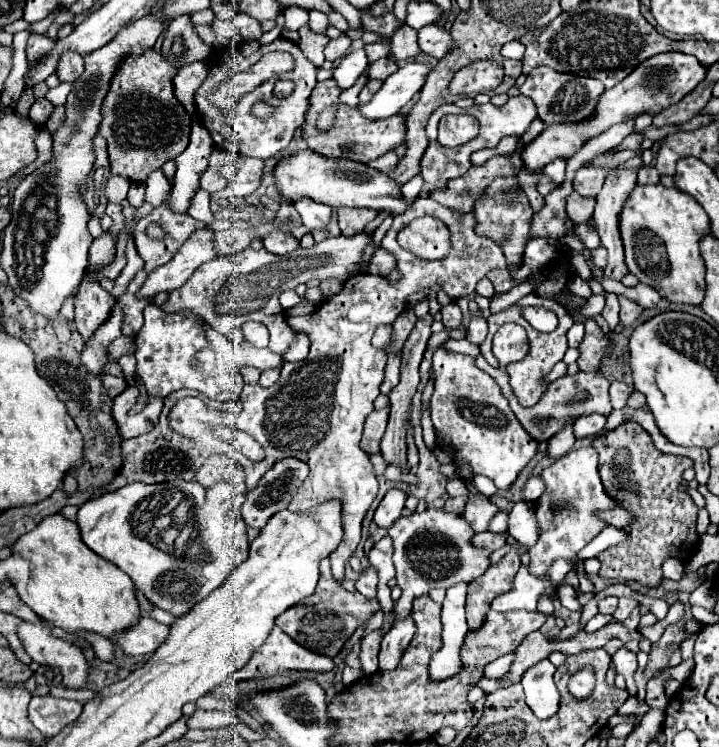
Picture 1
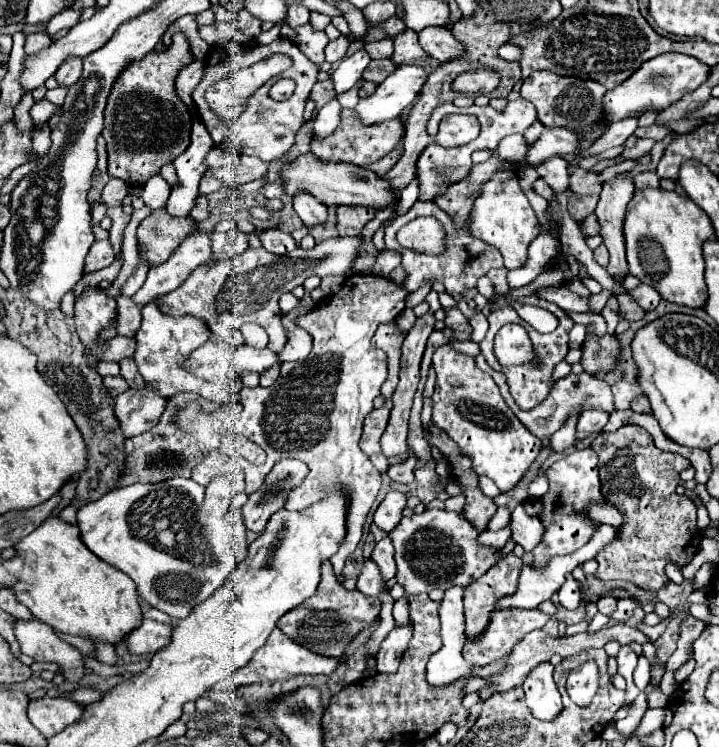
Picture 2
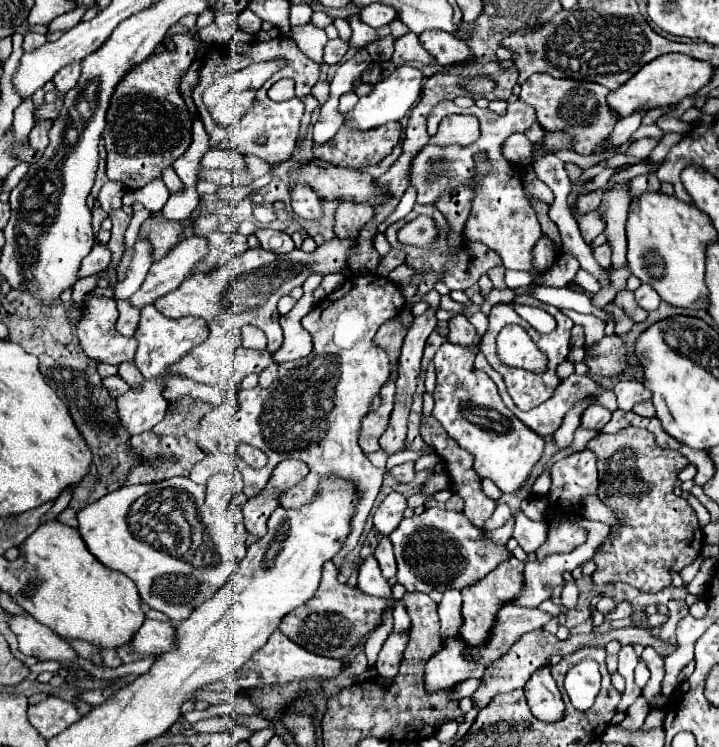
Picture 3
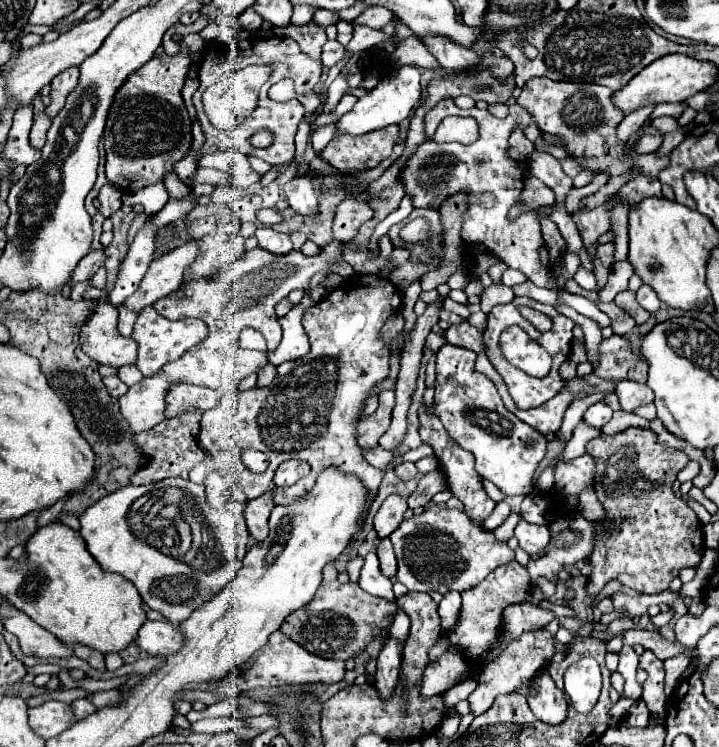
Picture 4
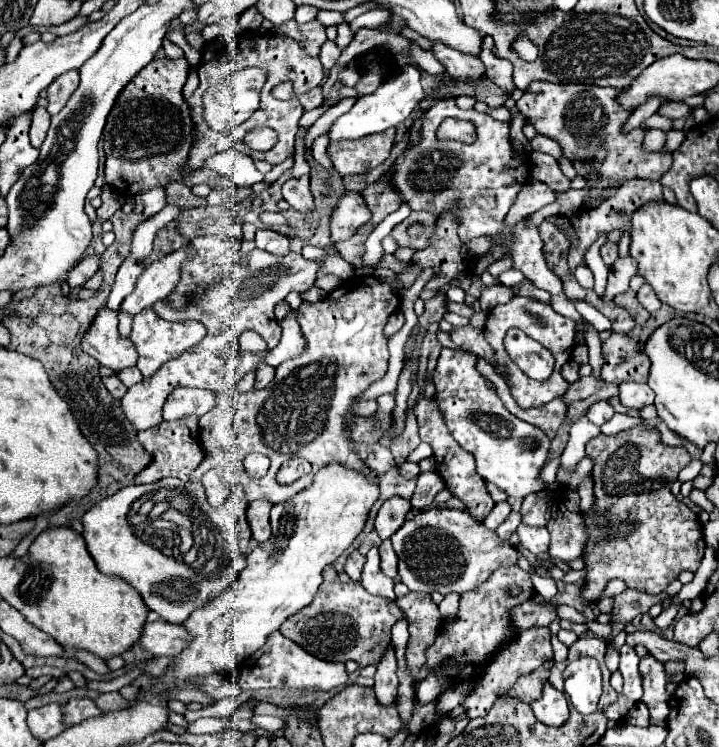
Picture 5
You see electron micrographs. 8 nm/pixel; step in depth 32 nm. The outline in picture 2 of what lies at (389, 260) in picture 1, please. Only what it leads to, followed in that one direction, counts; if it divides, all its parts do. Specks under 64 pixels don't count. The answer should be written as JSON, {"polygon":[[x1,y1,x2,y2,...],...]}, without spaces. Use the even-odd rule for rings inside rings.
{"polygon":[[386,250,386,252,382,252,382,254,378,256,372,272,374,272,376,276,384,276,384,278,386,278,396,266,400,266,400,254,394,252,394,250]]}

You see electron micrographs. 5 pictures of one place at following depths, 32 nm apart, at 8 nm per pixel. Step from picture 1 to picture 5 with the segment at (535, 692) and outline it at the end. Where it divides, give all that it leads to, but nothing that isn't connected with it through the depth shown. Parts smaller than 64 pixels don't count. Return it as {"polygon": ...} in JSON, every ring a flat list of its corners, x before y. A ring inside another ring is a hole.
{"polygon":[[546,684,542,700,536,700,536,704,532,704,532,710,534,716,546,726,558,728,568,720,568,702,564,694,554,690,550,684]]}

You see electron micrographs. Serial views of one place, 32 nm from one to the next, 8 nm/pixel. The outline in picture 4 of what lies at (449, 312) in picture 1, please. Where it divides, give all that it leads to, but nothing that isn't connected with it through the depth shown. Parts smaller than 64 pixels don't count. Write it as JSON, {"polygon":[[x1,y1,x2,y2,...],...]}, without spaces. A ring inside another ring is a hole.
{"polygon":[[462,322,458,326,450,326,450,330,446,332,446,338,448,338,450,344,468,348,468,350,472,350,476,354,486,352,486,346,484,346,480,330,474,328,474,326,470,326,468,322]]}

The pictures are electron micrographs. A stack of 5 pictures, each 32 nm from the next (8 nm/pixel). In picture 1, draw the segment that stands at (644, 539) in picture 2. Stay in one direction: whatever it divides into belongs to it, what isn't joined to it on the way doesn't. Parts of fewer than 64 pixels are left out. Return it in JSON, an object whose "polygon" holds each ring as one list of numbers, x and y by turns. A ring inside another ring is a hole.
{"polygon":[[624,422,612,432,602,432,592,446,600,454,600,478,606,494,626,508,634,522,626,526,628,540,598,554,600,576,616,580,636,580,648,588,658,588,664,580,662,564,668,558,688,562,698,548,696,532,698,508,686,492,680,492,682,470,692,468,690,458,656,450,650,434,636,422]]}

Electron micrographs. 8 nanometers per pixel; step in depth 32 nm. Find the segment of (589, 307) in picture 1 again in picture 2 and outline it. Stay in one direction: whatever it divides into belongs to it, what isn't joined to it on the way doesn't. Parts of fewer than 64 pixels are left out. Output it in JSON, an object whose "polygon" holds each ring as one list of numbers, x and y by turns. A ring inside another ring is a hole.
{"polygon":[[602,290,600,294,590,296,590,308,592,308,592,312,600,312,606,306,606,302,608,302,610,296,614,296,614,292,610,292,610,290]]}

